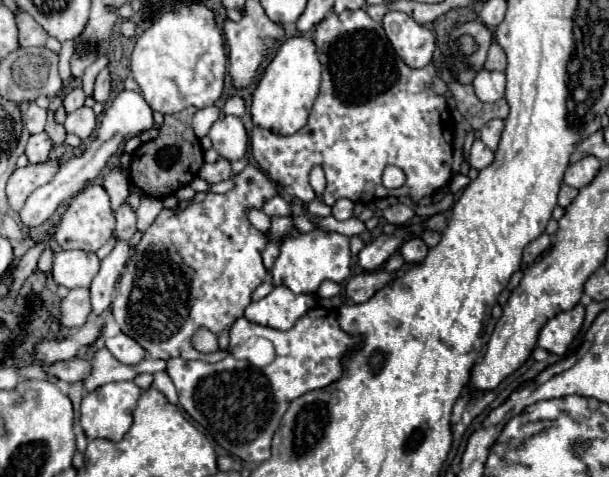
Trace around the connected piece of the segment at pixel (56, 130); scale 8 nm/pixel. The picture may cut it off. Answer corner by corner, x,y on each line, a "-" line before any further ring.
48,109
48,123
46,123
46,133
50,135
50,139
52,139
52,143
64,143
64,137
66,137
66,129
64,129
64,125
60,125
60,123
56,123
56,119
54,119
54,111
52,109

